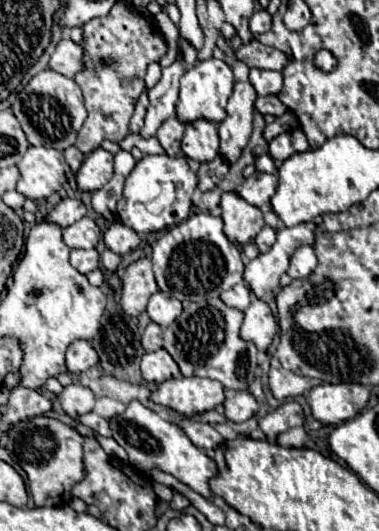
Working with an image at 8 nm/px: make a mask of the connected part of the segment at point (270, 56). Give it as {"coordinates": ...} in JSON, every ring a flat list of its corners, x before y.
{"coordinates":[[257,39,243,45,241,49,235,51,237,59,243,61,247,67,257,67,257,69,271,69,271,71,281,71,283,69,283,53,259,43]]}

